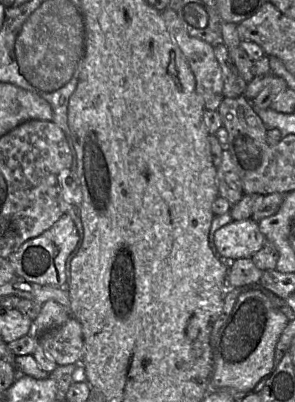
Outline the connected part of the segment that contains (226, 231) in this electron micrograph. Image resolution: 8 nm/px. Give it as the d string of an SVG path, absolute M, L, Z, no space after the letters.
M251 218L234 220L215 232L213 250L219 257L228 260L251 258L266 241L258 222Z

